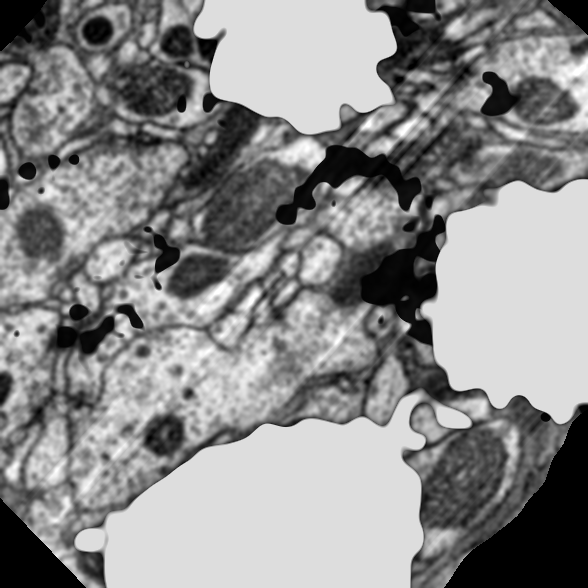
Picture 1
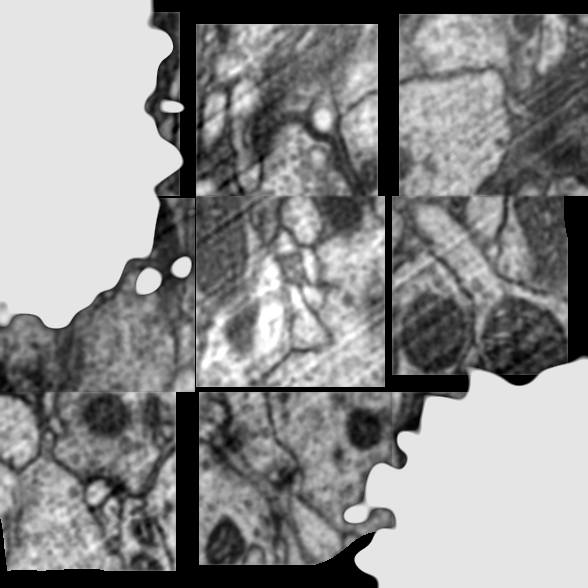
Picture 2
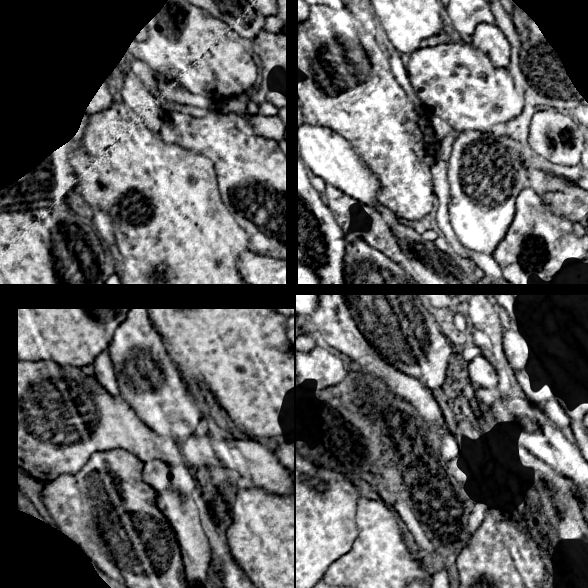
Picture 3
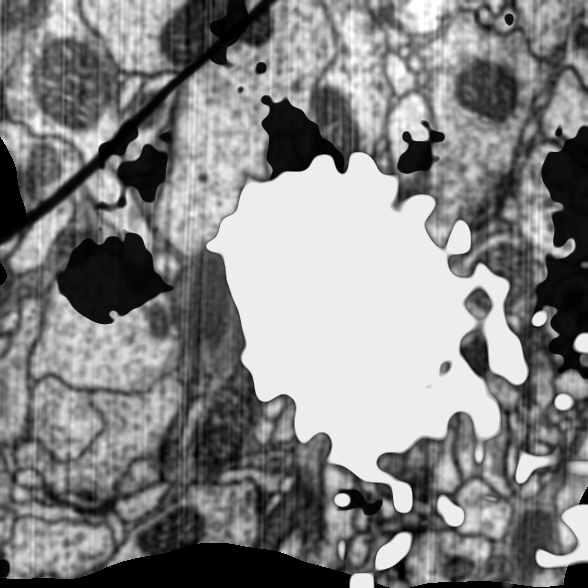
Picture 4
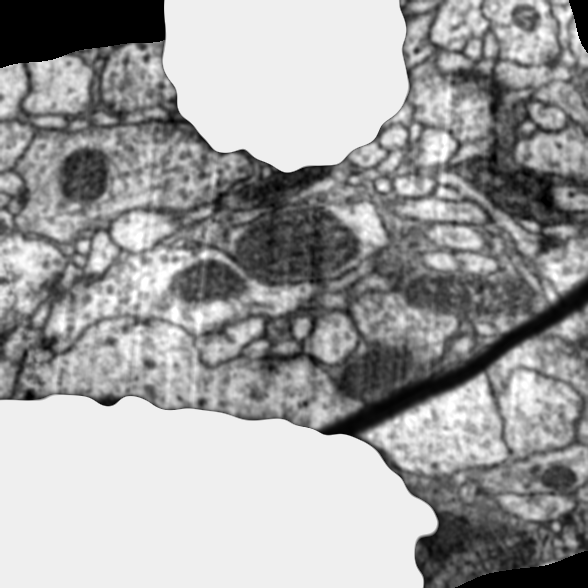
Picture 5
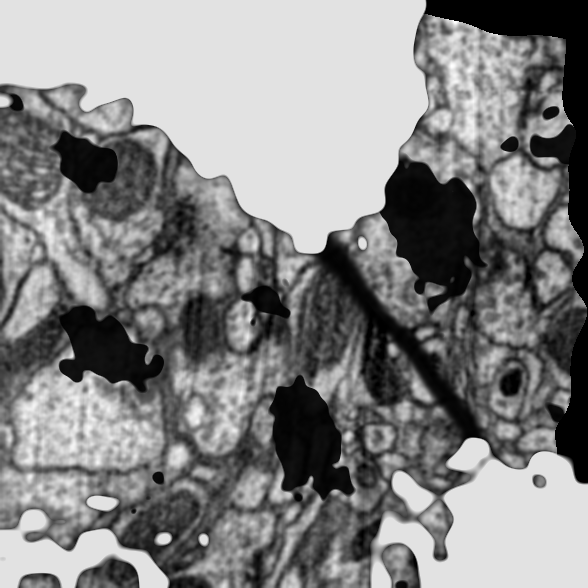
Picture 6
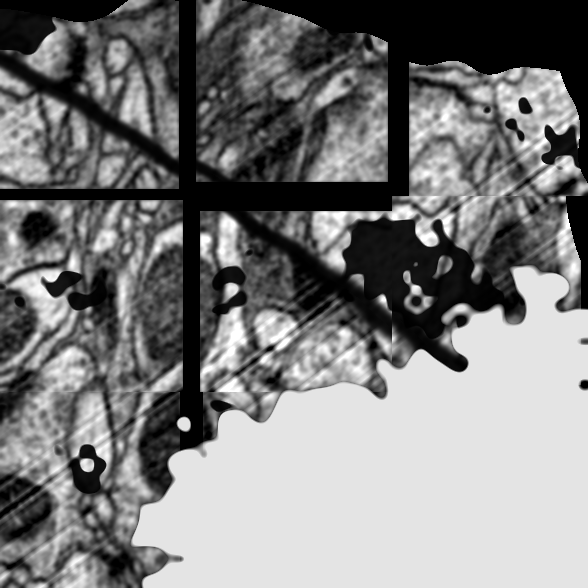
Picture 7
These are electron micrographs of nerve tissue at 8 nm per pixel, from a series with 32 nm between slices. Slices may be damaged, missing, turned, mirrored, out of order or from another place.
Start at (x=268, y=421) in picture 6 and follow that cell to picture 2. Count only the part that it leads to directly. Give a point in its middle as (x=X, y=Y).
(x=246, y=172)

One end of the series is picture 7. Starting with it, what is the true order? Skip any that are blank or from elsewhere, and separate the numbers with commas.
7, 3, 4, 5, 1, 2, 6

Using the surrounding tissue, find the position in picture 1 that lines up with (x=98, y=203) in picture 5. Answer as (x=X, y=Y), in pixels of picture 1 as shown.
(x=62, y=251)

